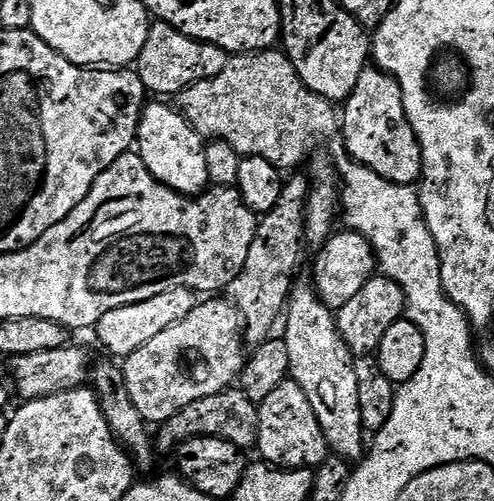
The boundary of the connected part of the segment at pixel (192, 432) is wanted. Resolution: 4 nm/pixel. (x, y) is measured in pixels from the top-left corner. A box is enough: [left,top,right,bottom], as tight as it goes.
[154,388,260,455]

